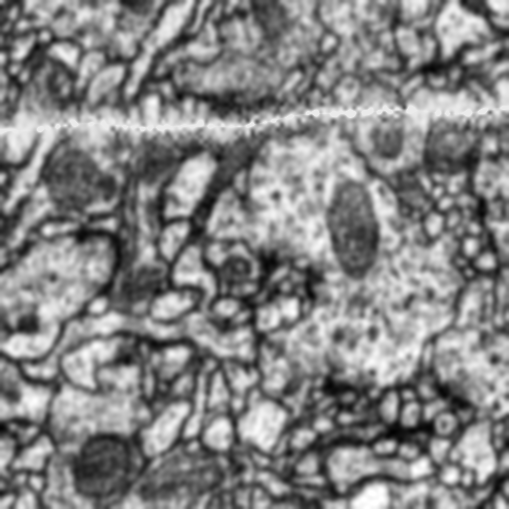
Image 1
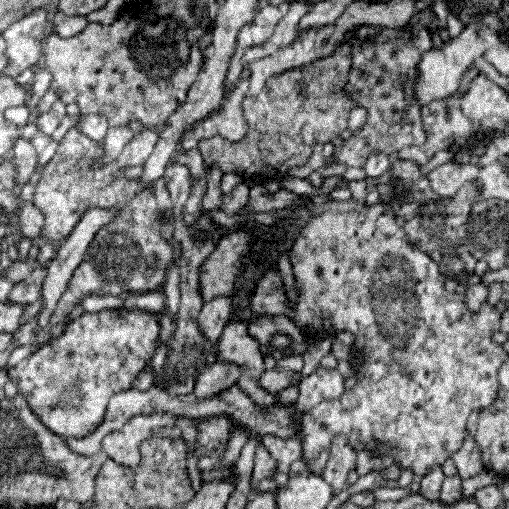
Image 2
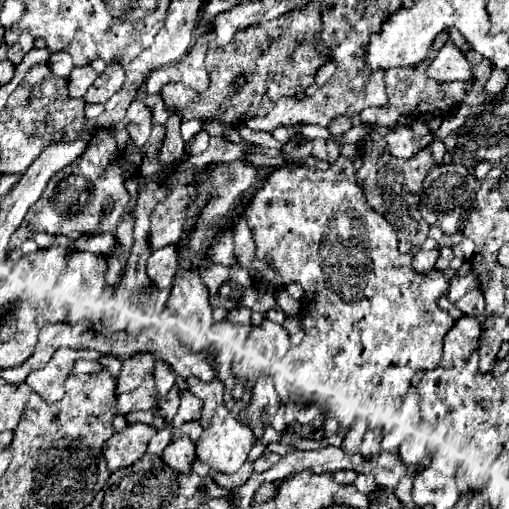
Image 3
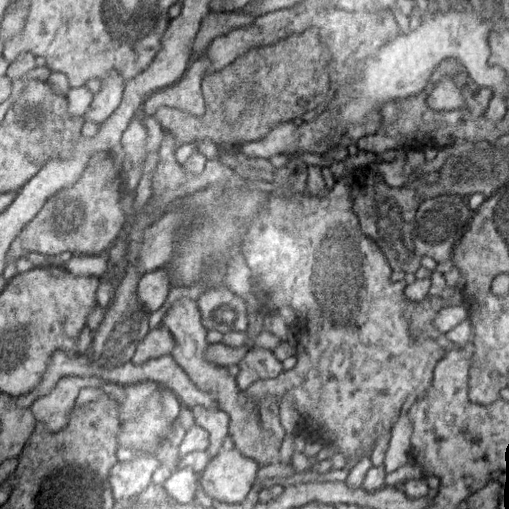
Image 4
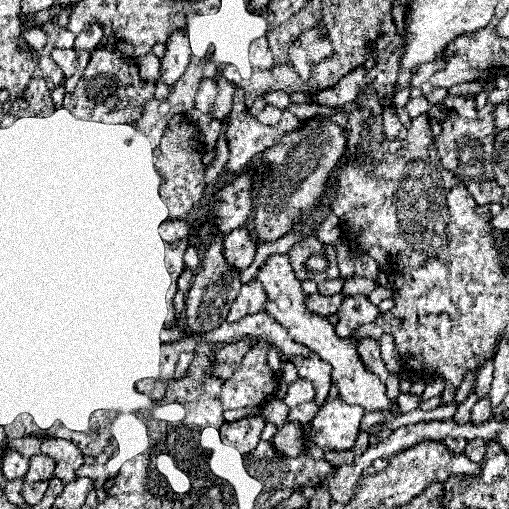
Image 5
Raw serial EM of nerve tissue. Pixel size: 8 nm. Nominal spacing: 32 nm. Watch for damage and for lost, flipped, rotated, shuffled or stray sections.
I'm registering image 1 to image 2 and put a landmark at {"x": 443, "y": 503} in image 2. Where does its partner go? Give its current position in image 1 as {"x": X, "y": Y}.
{"x": 400, "y": 427}

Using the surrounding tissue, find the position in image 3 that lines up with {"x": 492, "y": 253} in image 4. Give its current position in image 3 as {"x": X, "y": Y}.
{"x": 499, "y": 222}

